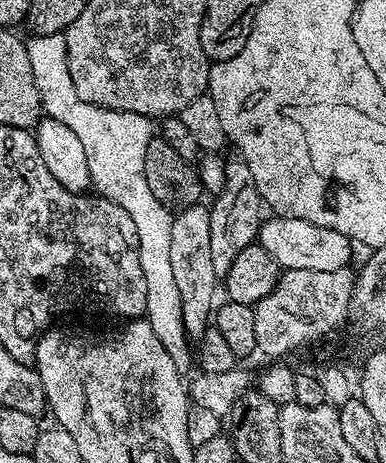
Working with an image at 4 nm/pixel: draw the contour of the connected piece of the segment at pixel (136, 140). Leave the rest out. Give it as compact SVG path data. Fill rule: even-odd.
M37 34L26 39L29 52L29 68L33 68L33 80L41 96L43 114L53 120L61 120L71 129L85 148L85 157L89 160L89 176L94 193L101 198L121 204L133 220L139 237L139 259L141 272L145 272L147 289L146 322L157 332L157 340L165 344L177 372L187 376L193 370L192 343L183 327L181 296L177 292L177 283L173 281L173 268L169 265L169 235L173 228L173 214L167 209L145 181L145 148L153 137L152 119L137 112L121 112L89 104L77 96L73 80L67 67L67 40L63 34Z

